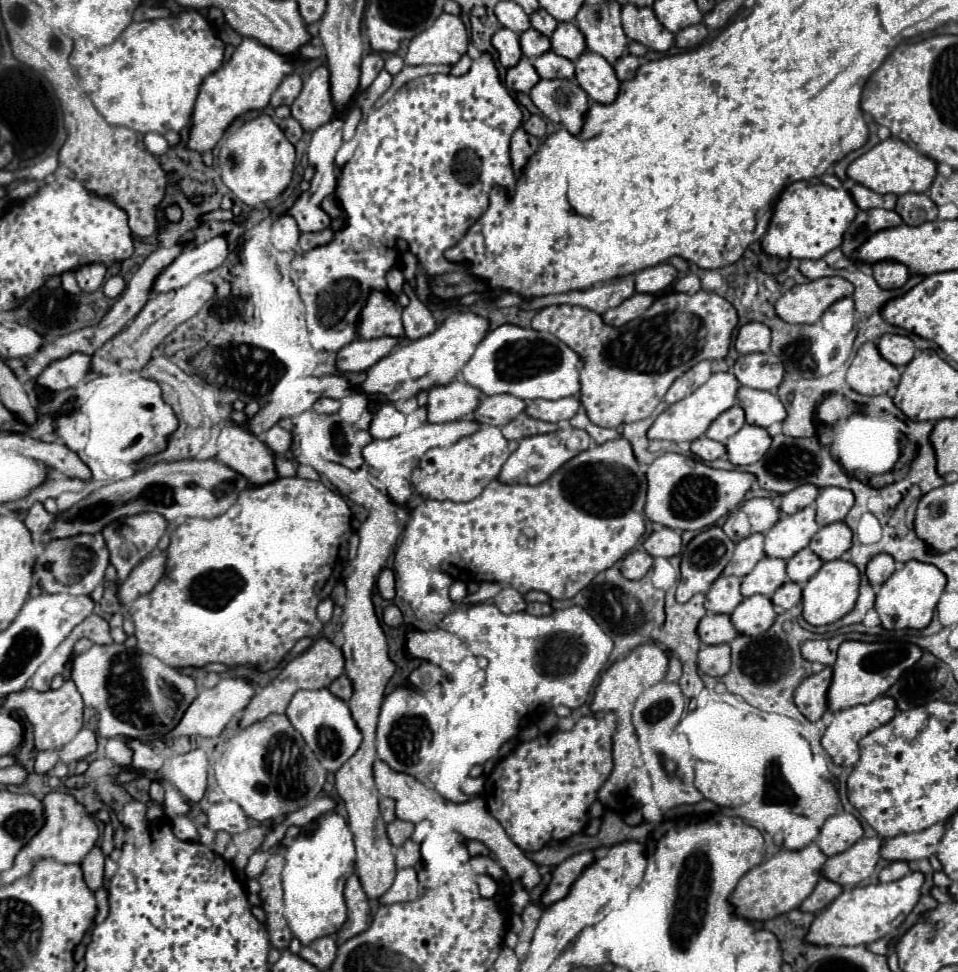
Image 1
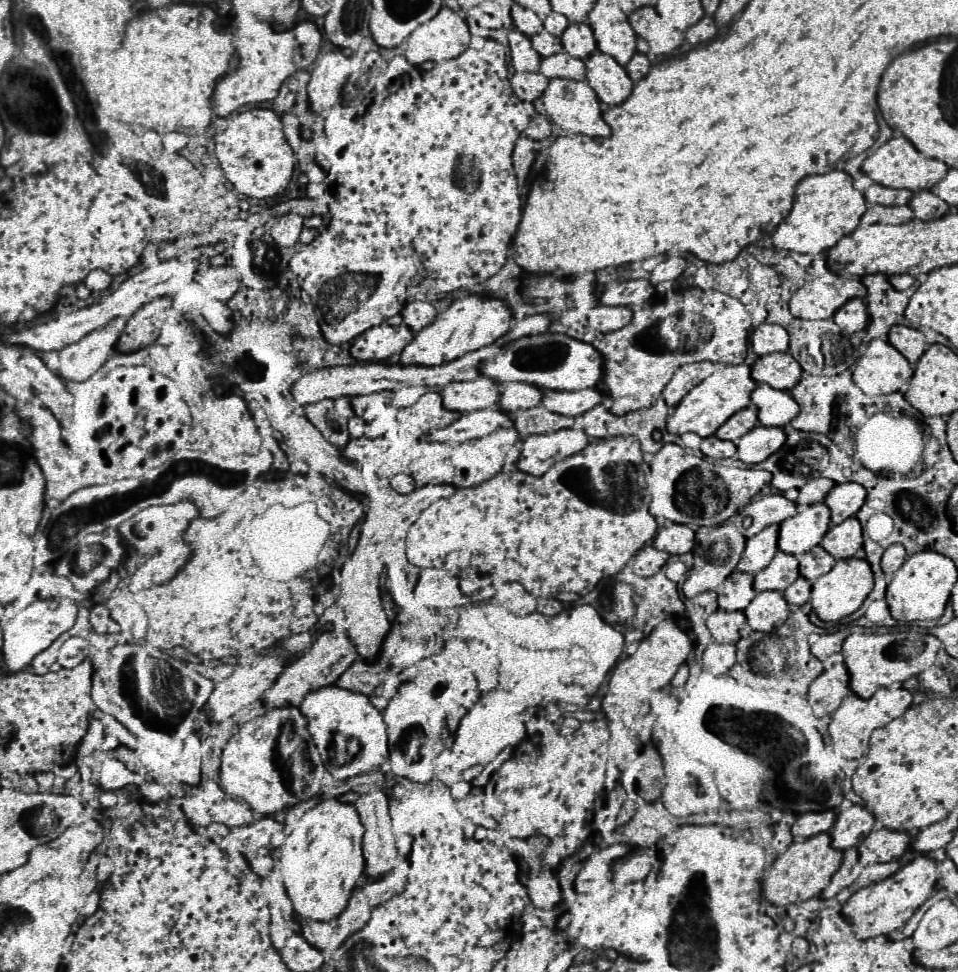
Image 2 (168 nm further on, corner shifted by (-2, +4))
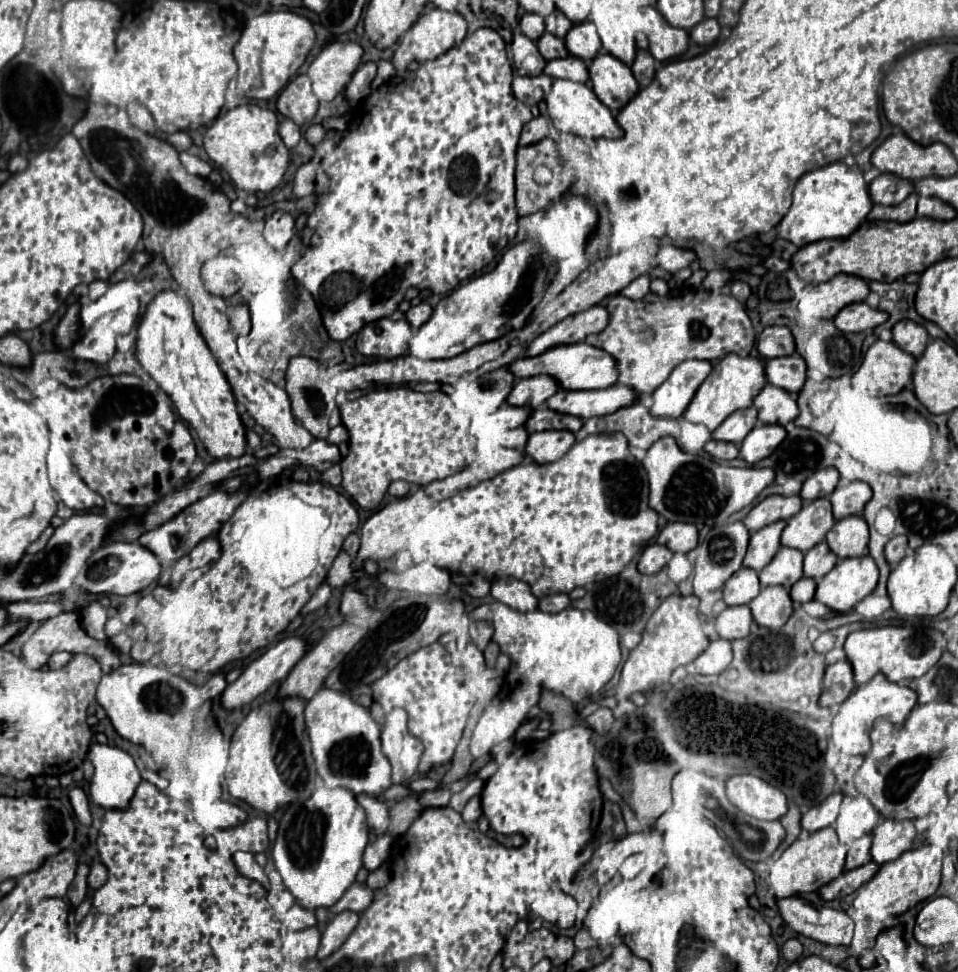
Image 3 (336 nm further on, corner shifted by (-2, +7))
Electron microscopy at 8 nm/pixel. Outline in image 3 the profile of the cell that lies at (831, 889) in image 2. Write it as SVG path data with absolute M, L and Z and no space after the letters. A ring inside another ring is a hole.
M866 834L866 836L862 836L862 838L858 838L858 840L854 840L850 844L850 850L848 850L848 856L846 856L846 864L844 864L844 872L852 870L848 866L858 868L858 866L862 866L866 862L870 862L870 834Z

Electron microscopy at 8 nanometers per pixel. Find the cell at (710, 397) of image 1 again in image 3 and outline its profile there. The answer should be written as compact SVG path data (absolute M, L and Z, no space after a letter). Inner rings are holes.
M728 354L712 368L708 378L702 382L702 386L694 394L682 418L692 424L704 424L710 432L714 432L734 410L750 408L754 394L758 394L758 390L762 390L764 384L766 384L764 364L758 358L752 358L752 356L742 358L736 354Z

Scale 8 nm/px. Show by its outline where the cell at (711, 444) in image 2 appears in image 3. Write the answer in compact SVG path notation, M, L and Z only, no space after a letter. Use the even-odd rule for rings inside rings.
M710 440L704 450L708 454L712 454L718 460L732 460L738 456L738 446L732 442L718 442L718 440Z

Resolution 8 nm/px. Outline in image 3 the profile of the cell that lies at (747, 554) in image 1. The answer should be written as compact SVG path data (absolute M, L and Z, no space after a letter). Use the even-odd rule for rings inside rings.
M774 522L774 524L768 524L750 536L744 566L758 572L774 558L774 554L780 550L782 526L786 526L786 522Z

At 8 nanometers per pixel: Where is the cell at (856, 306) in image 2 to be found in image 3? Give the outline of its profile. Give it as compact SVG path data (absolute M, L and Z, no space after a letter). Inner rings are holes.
M854 302L836 314L834 324L842 332L864 332L864 330L872 330L884 324L886 320L888 320L886 312L878 308L870 308L864 302Z

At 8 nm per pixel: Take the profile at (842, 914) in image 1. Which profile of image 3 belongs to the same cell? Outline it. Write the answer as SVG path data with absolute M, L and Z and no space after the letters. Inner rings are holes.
M920 846L916 850L904 852L898 860L886 862L880 866L878 874L866 882L852 902L856 910L874 916L874 920L882 922L886 918L896 918L904 914L908 908L914 908L922 900L930 898L940 886L940 868L942 868L942 850L936 846Z

